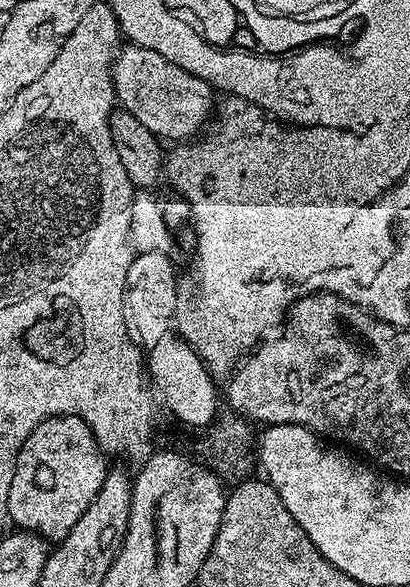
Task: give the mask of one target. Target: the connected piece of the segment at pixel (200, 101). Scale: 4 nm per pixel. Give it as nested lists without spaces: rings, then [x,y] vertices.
[[[133,45],[123,46],[119,50],[117,57],[114,58],[112,81],[114,82],[114,97],[120,104],[121,110],[127,111],[132,117],[136,117],[136,121],[140,121],[140,125],[144,125],[144,129],[148,129],[162,141],[167,141],[166,139],[174,139],[170,141],[193,140],[207,126],[208,120],[211,118],[212,112],[216,107],[216,92],[214,88],[208,85],[208,81],[200,81],[200,77],[192,77],[192,73],[180,69],[180,65],[172,65],[172,61],[160,57],[160,53],[152,53],[152,49],[144,49],[143,47],[135,47]]]

